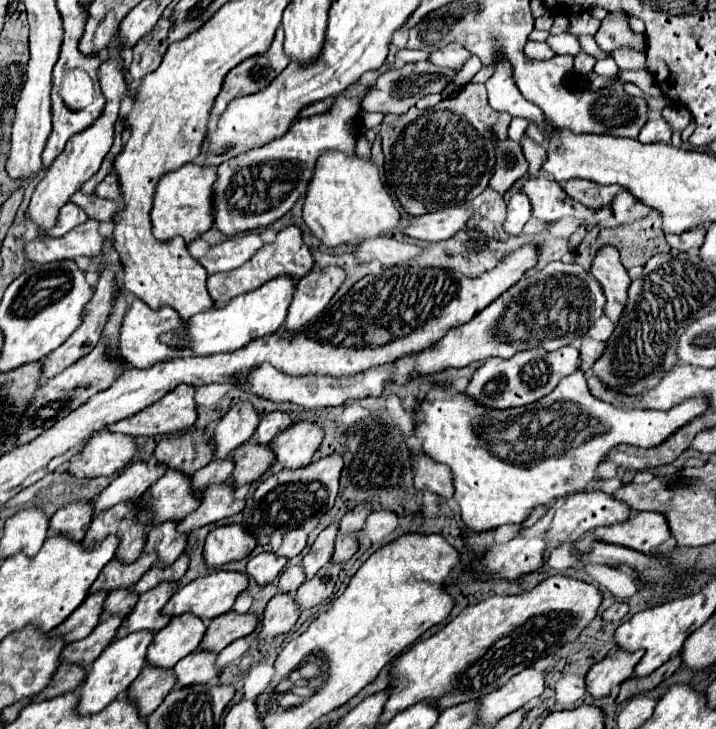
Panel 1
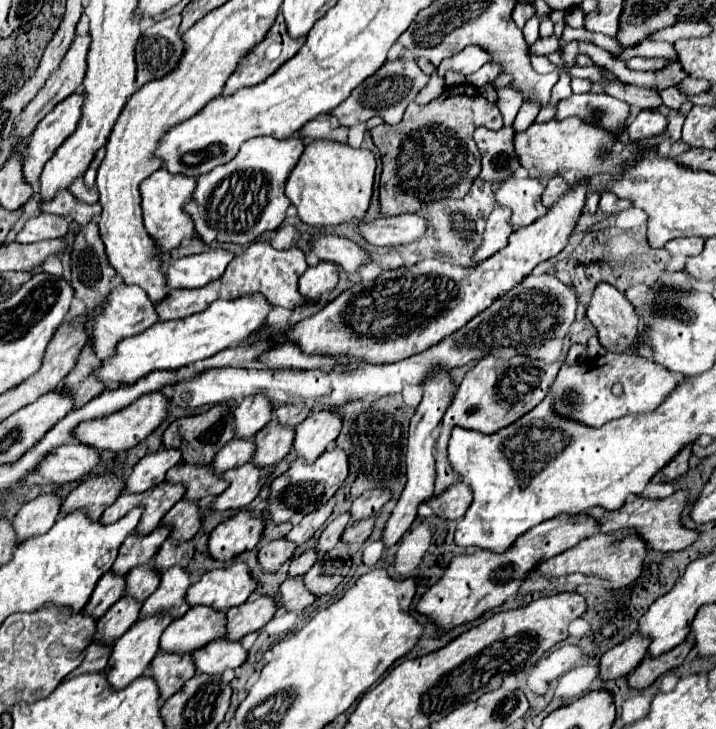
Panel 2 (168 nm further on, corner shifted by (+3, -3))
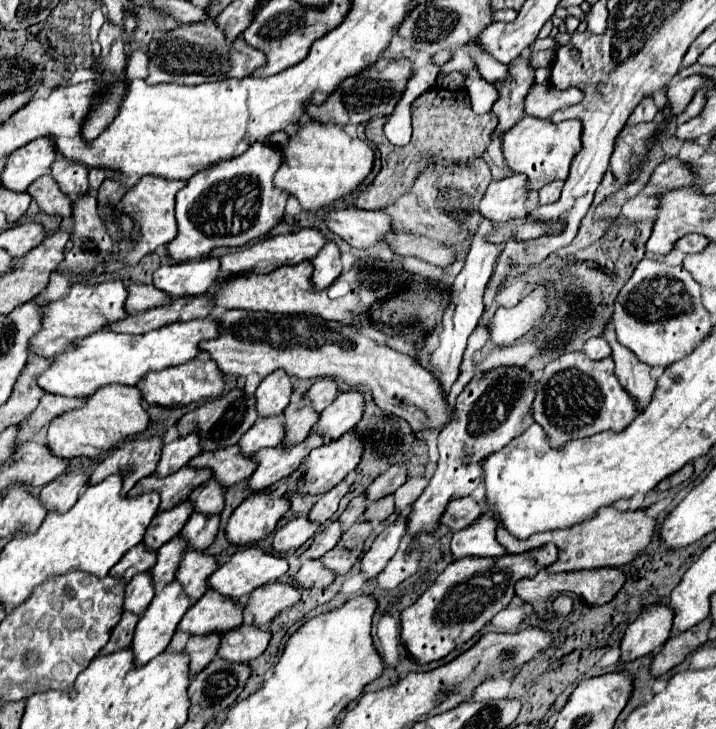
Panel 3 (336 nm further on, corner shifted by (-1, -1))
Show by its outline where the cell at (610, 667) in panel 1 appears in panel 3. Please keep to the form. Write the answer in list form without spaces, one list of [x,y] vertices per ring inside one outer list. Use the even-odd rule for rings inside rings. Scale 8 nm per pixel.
[[[649,606],[643,608],[641,616],[629,624],[621,640],[619,662],[633,662],[641,656],[653,654],[671,636],[673,614],[669,606]]]

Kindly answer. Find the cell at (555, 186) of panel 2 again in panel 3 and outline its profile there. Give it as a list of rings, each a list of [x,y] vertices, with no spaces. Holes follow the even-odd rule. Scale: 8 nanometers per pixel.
[[[555,180],[555,182],[547,184],[547,186],[543,186],[539,190],[539,204],[555,202],[559,198],[559,194],[561,194],[561,188],[563,188],[563,180]]]

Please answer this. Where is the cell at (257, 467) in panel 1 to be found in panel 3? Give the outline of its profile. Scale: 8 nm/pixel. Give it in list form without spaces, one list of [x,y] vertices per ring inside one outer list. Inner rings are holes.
[[[303,400],[297,404],[289,404],[283,416],[285,416],[285,438],[281,442],[283,448],[291,448],[303,442],[309,436],[311,428],[315,426],[315,420],[319,418],[319,414],[311,412],[311,408],[303,404]]]

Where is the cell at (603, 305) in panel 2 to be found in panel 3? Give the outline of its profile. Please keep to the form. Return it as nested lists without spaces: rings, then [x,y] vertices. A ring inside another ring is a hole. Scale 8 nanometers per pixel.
[[[607,324],[603,328],[601,336],[609,342],[609,346],[613,350],[611,356],[615,360],[615,376],[617,376],[619,384],[623,388],[627,388],[627,392],[631,392],[633,398],[637,398],[639,408],[643,410],[651,402],[651,394],[655,390],[655,380],[649,374],[651,366],[643,364],[627,346],[619,344],[611,324]]]

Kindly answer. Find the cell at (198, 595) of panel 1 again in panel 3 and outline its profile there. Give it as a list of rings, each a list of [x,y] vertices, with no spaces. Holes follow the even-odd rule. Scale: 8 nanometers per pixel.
[[[245,548],[233,554],[229,562],[219,566],[207,578],[207,588],[239,600],[255,588],[277,580],[287,572],[287,568],[285,558],[265,554],[259,548]]]

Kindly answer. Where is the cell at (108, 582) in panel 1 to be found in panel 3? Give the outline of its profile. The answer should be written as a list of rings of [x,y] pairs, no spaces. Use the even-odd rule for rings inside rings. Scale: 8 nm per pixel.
[[[183,502],[177,508],[171,508],[167,512],[159,512],[153,522],[149,524],[145,536],[143,536],[143,546],[149,552],[155,552],[157,548],[161,548],[165,542],[169,542],[171,538],[175,538],[181,528],[185,526],[185,522],[189,520],[193,512],[191,502]]]

